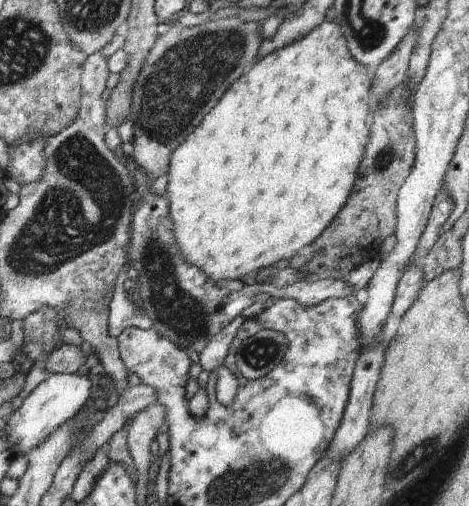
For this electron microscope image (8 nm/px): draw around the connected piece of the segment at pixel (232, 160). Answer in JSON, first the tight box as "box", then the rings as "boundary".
{"box":[165,21,371,284],"boundary":[[[324,21],[302,40],[294,40],[292,44],[274,50],[272,54],[254,62],[252,70],[247,72],[240,80],[234,82],[218,104],[210,110],[196,130],[172,151],[167,171],[167,185],[165,195],[167,198],[170,220],[174,224],[174,240],[180,248],[180,254],[186,258],[188,264],[196,266],[202,274],[206,274],[214,284],[222,280],[240,280],[246,274],[259,276],[259,273],[274,269],[274,264],[287,261],[296,255],[308,251],[312,242],[328,228],[338,216],[346,201],[354,182],[356,182],[358,168],[364,158],[366,145],[371,137],[371,111],[370,100],[371,79],[368,78],[366,67],[360,64],[348,50],[342,29],[336,22]]]}

